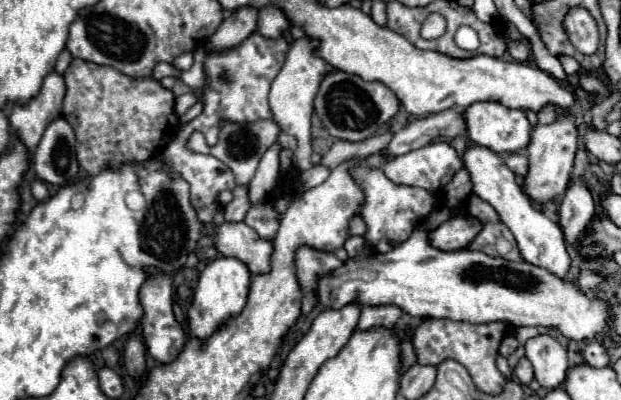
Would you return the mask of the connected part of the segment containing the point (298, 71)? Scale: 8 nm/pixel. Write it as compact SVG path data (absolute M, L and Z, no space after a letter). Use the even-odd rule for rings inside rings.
M301 38L291 42L291 48L287 52L285 64L281 68L281 72L277 74L277 78L271 84L269 90L269 108L273 112L273 120L279 124L279 128L291 136L297 138L297 150L295 150L295 158L297 158L297 166L299 170L309 170L311 164L311 116L313 116L313 98L319 90L319 82L321 78L333 70L333 66L329 66L325 60L321 60L319 56L315 56L311 50L317 46L315 40L309 38Z

